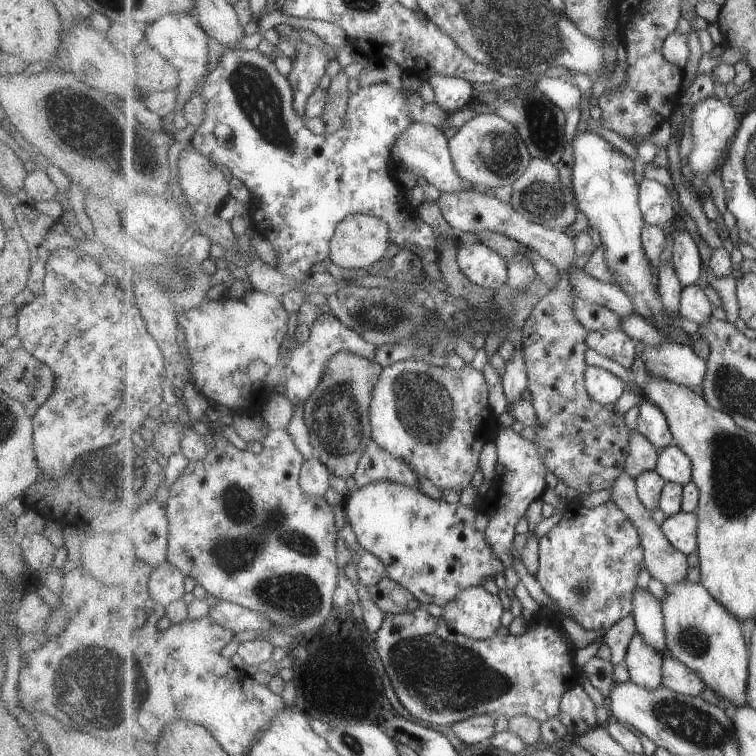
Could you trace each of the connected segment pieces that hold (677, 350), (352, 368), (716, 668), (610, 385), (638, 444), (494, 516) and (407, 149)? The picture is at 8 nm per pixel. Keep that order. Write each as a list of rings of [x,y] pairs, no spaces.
[[[663,342],[661,346],[639,346],[639,356],[649,375],[663,376],[677,386],[702,386],[707,376],[707,361],[689,345]]]
[[[341,351],[331,358],[321,384],[304,404],[304,422],[315,455],[341,478],[354,477],[361,457],[371,442],[371,394],[384,366],[370,356]]]
[[[688,580],[673,584],[673,586],[664,586],[665,595],[661,598],[663,605],[663,614],[665,614],[665,634],[667,634],[667,654],[679,659],[685,666],[689,666],[691,670],[695,670],[701,675],[703,682],[707,682],[707,688],[713,692],[717,692],[719,696],[732,702],[734,707],[739,705],[737,700],[743,699],[746,704],[747,690],[749,690],[750,662],[749,651],[747,648],[747,640],[743,636],[743,628],[741,628],[741,620],[735,618],[735,614],[731,614],[731,610],[727,610],[714,595],[707,590],[706,586],[700,581],[691,583]]]
[[[589,365],[586,370],[587,390],[595,402],[609,406],[615,404],[628,386],[620,377],[594,365]]]
[[[639,431],[630,432],[631,452],[627,456],[626,469],[633,478],[641,476],[643,472],[655,471],[660,455],[660,448],[653,446]]]
[[[511,427],[500,430],[495,435],[494,442],[497,450],[497,461],[493,476],[483,485],[480,509],[488,518],[487,525],[483,530],[487,536],[487,542],[490,542],[495,554],[505,564],[504,585],[510,589],[521,582],[512,563],[517,554],[513,550],[513,540],[517,536],[517,524],[527,514],[529,506],[535,500],[541,499],[543,492],[547,490],[547,480],[545,480],[547,464],[545,464],[543,456],[539,454],[537,444],[523,438]]]
[[[414,122],[403,134],[399,134],[399,138],[391,150],[391,154],[393,154],[391,160],[397,162],[395,168],[399,168],[399,164],[401,164],[401,168],[405,168],[417,176],[423,176],[429,184],[435,186],[439,191],[473,190],[474,184],[463,180],[463,177],[455,172],[455,163],[449,150],[449,141],[450,139],[447,139],[447,136],[443,134],[442,128]]]

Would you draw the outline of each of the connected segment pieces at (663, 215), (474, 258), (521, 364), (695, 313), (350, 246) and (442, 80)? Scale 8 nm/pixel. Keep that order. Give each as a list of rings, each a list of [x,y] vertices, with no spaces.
[[[643,177],[640,182],[639,206],[647,223],[665,228],[675,220],[671,195],[663,182]]]
[[[483,243],[460,246],[457,260],[473,284],[495,290],[508,282],[508,261]]]
[[[524,348],[515,349],[511,360],[506,362],[505,372],[501,374],[503,389],[507,398],[507,408],[523,398],[529,386],[529,375]]]
[[[691,284],[691,286],[683,288],[683,292],[681,292],[682,317],[688,318],[700,326],[711,320],[713,312],[715,312],[715,306],[702,286]]]
[[[356,213],[347,216],[335,231],[330,259],[341,268],[363,268],[368,270],[371,264],[382,260],[389,248],[391,228],[383,218],[375,214]]]
[[[437,74],[427,77],[427,81],[433,89],[433,102],[449,113],[460,111],[474,103],[471,96],[475,89],[464,78]]]

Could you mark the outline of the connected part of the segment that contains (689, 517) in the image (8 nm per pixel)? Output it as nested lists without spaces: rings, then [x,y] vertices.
[[[681,509],[677,514],[666,517],[661,528],[675,548],[687,556],[698,550],[699,516]]]

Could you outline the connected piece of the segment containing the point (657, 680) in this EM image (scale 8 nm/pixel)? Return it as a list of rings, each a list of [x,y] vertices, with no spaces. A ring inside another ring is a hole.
[[[637,630],[627,648],[627,666],[631,674],[631,682],[637,686],[655,690],[663,682],[663,663],[666,654],[655,650],[651,642]]]

